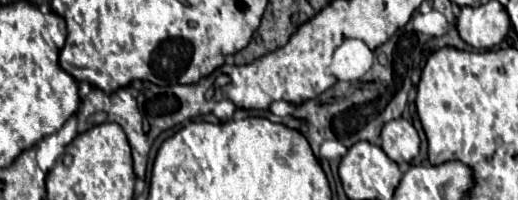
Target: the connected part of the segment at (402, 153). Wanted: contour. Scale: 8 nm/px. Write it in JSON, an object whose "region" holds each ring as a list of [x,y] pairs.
{"region":[[[393,119],[381,131],[381,149],[395,163],[411,163],[419,155],[419,135],[407,119]]]}

